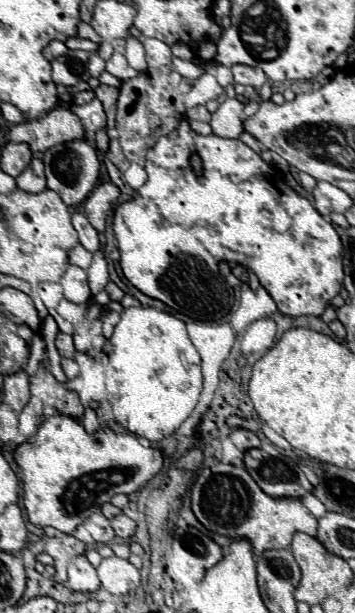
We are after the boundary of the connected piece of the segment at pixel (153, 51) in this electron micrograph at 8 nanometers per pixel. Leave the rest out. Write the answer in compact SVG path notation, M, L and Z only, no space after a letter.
M147 37L147 39L143 39L143 47L145 47L145 55L147 55L149 67L171 65L171 49L163 41Z

